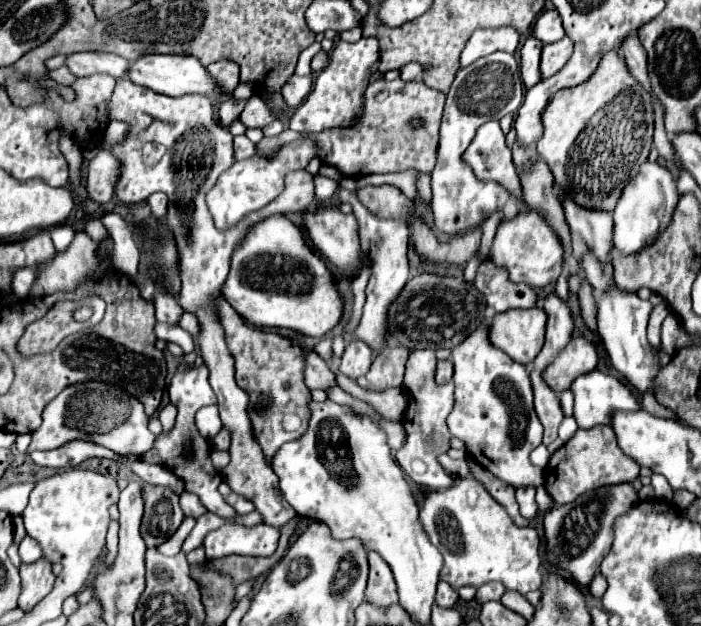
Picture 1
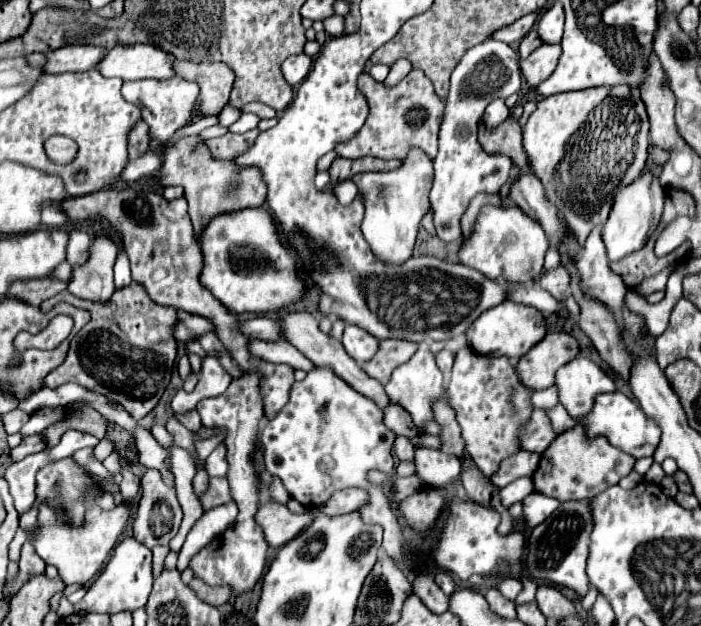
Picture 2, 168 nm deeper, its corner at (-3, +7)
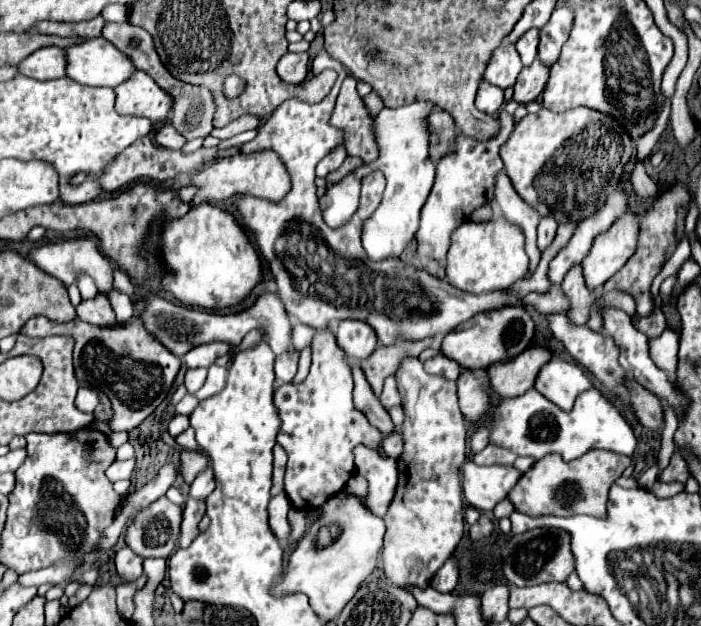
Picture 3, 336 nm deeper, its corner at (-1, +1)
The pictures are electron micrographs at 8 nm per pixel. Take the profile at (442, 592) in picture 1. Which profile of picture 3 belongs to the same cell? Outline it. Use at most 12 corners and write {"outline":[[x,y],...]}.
{"outline":[[451,556],[431,578],[439,592],[453,592],[459,580],[457,558]]}

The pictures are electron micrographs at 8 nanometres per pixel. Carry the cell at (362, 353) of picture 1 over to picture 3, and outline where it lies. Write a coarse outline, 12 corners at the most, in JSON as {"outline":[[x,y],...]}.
{"outline":[[341,320],[337,344],[353,360],[367,358],[377,336],[363,320]]}

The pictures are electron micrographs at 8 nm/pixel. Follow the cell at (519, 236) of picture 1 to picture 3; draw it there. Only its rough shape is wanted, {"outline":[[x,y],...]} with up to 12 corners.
{"outline":[[467,220],[451,234],[447,282],[505,290],[527,276],[523,232]]}

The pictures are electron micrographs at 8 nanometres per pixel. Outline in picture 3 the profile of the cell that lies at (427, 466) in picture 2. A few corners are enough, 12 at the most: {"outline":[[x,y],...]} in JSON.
{"outline":[[463,464],[466,501],[491,512],[515,486],[513,466]]}

